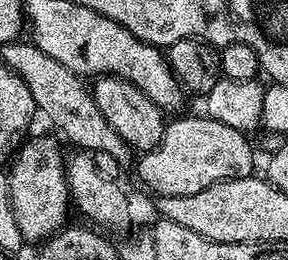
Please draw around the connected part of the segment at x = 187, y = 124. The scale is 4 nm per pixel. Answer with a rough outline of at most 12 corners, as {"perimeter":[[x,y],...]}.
{"perimeter":[[170,119],[137,176],[154,197],[254,175],[250,137]]}

